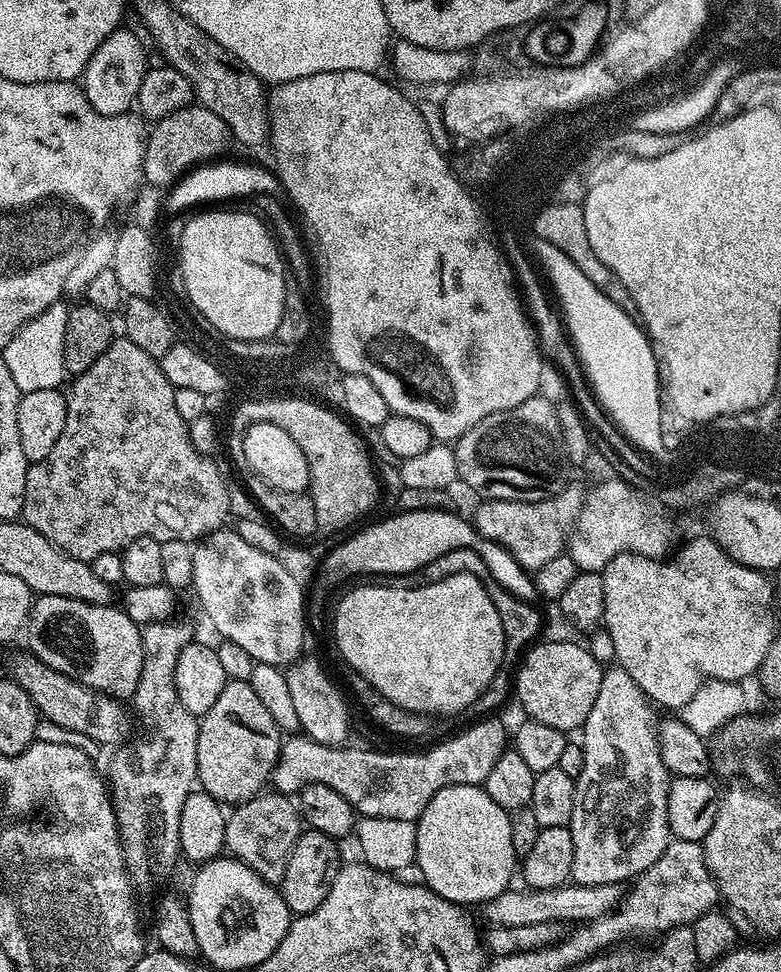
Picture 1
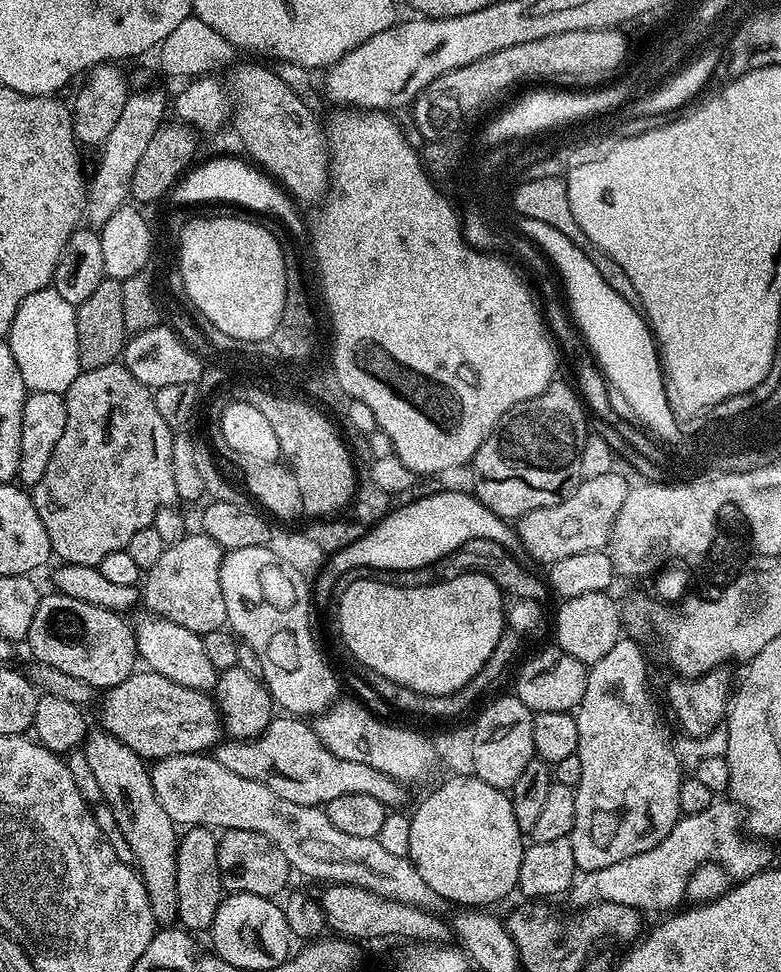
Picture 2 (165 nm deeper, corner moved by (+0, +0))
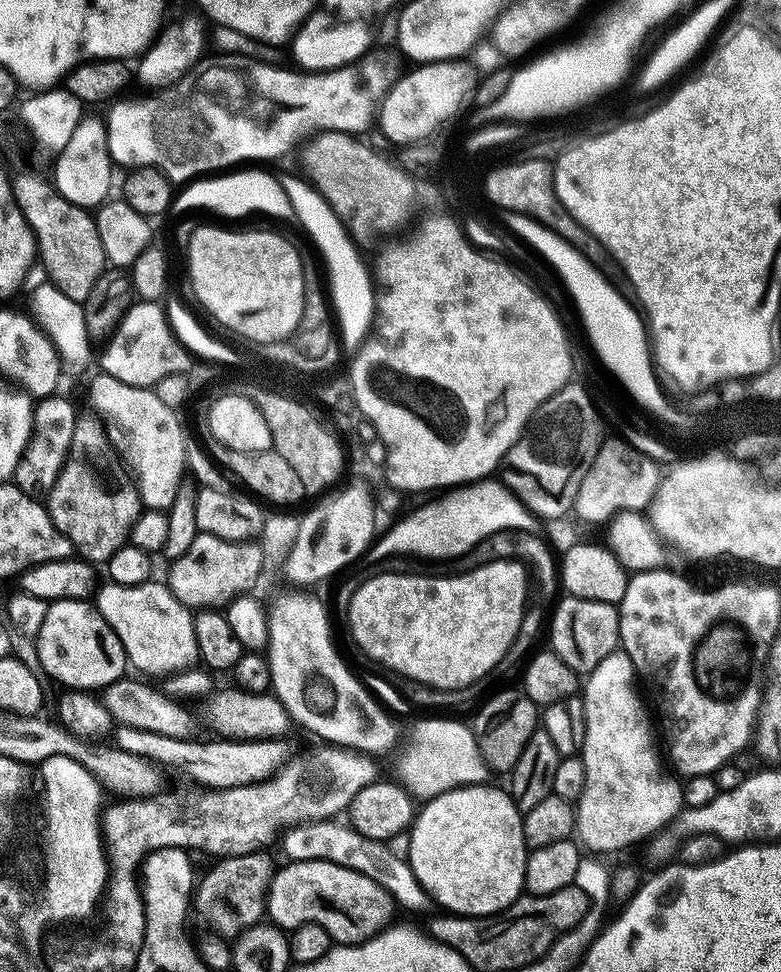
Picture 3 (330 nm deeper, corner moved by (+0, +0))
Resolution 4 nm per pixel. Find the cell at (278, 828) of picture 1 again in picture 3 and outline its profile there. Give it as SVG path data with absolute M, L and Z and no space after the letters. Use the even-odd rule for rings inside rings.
M264 850L242 854L241 856L226 856L215 861L216 864L204 876L204 881L199 881L198 896L202 902L202 908L208 920L217 928L219 935L224 938L233 937L244 930L249 924L257 923L260 917L263 917L266 912L266 901L268 899L268 888L272 884L274 875L274 863L268 857L269 853Z

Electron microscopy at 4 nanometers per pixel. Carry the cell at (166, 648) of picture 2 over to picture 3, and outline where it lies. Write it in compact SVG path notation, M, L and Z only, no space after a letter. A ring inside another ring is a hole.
M111 582L105 585L95 593L94 603L118 634L133 669L168 678L197 667L200 655L198 642L194 642L193 613L174 598L165 583L149 582L133 588Z

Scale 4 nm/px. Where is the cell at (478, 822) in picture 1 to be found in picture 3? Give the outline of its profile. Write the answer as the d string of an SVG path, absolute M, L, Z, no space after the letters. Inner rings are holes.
M491 783L466 784L462 788L455 788L449 792L444 792L440 796L434 796L423 805L424 809L417 811L414 816L414 823L410 828L408 837L408 865L414 870L418 882L423 886L437 905L442 904L451 913L458 916L471 916L473 918L491 918L498 912L511 908L513 902L524 892L524 875L526 874L526 862L528 861L529 846L524 841L524 818L521 812L516 809L511 795L500 788L491 788Z

